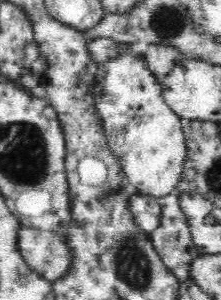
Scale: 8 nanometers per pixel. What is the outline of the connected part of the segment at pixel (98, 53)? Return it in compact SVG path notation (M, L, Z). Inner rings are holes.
M108 36L85 37L85 55L89 55L90 61L98 67L121 60L121 55L133 55L134 60L144 58L144 54L135 54L129 45Z

